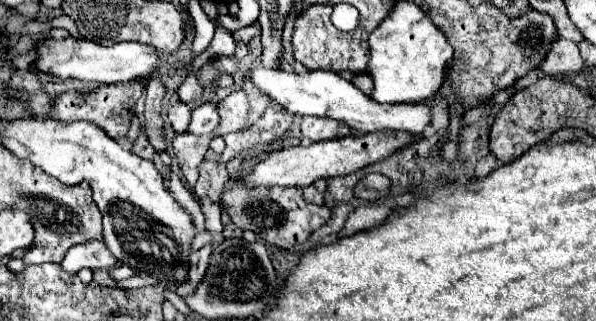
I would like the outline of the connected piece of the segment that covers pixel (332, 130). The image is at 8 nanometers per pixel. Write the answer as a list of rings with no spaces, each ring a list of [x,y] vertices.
[[[304,116],[302,118],[302,140],[304,142],[320,142],[320,140],[334,140],[350,136],[350,128],[330,118],[316,118]]]

